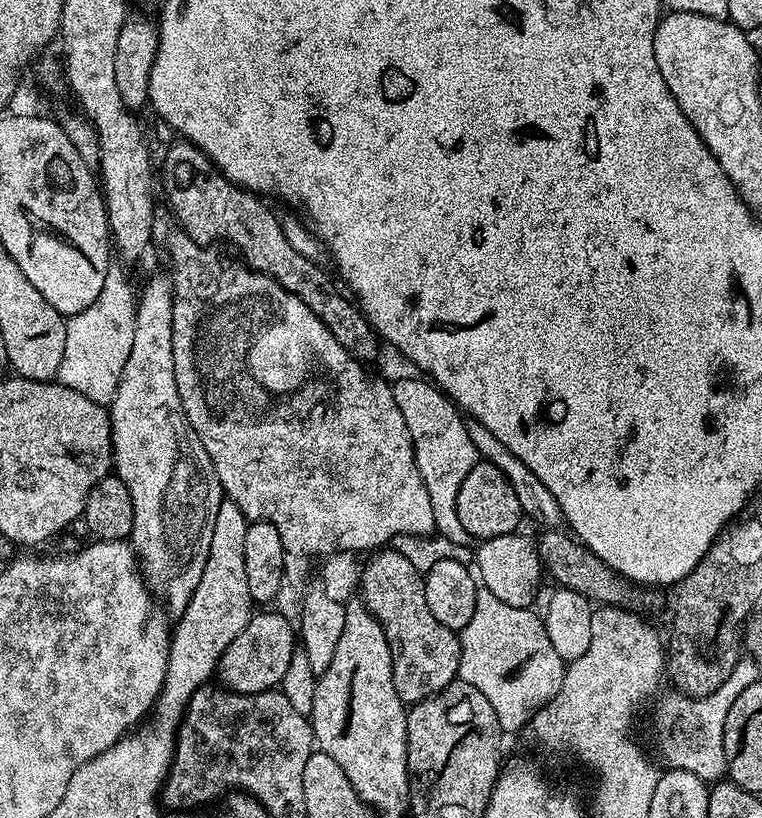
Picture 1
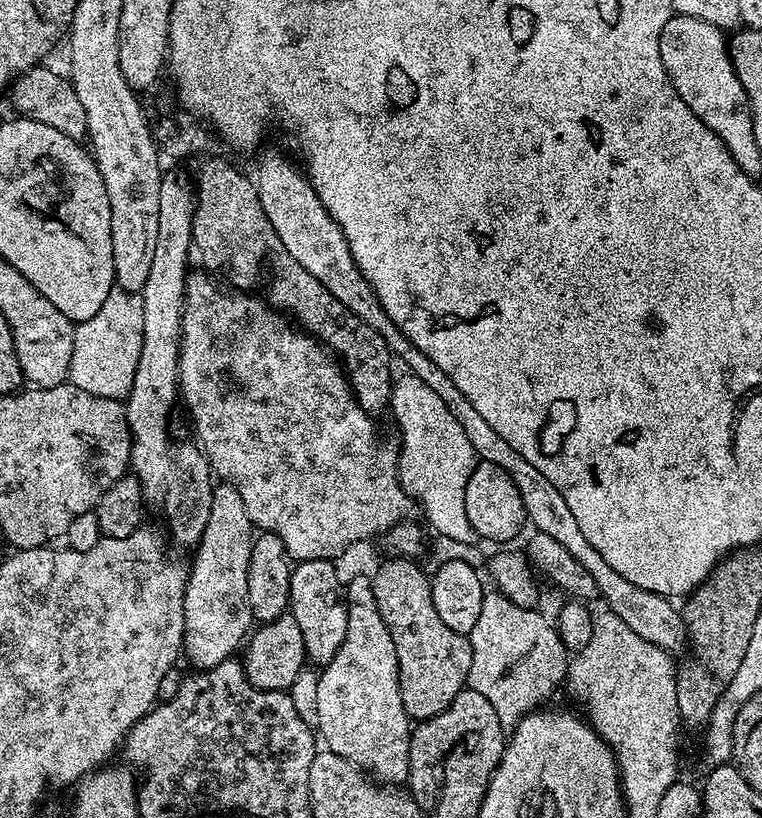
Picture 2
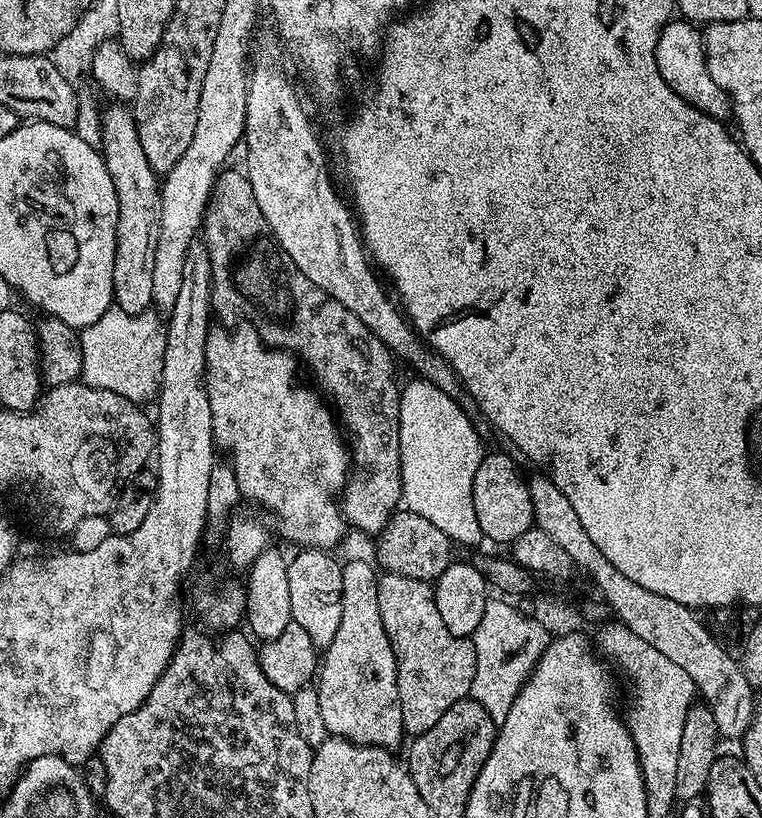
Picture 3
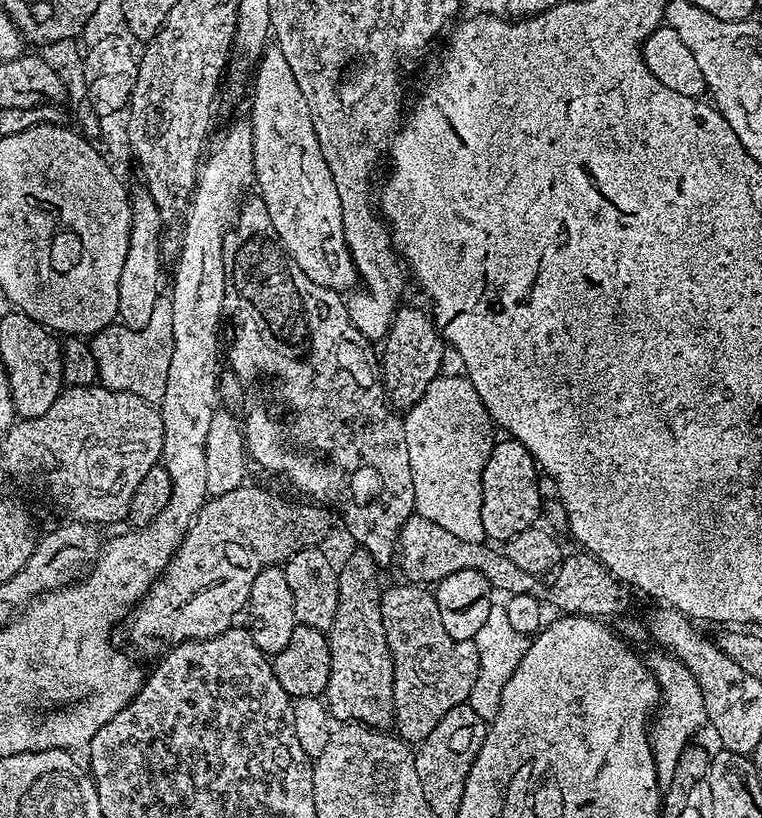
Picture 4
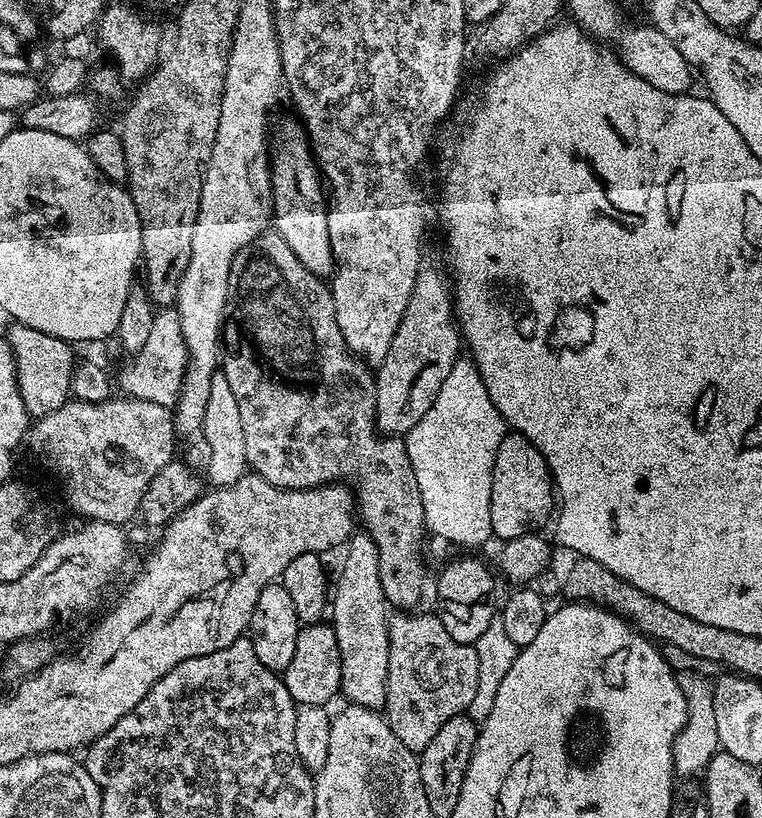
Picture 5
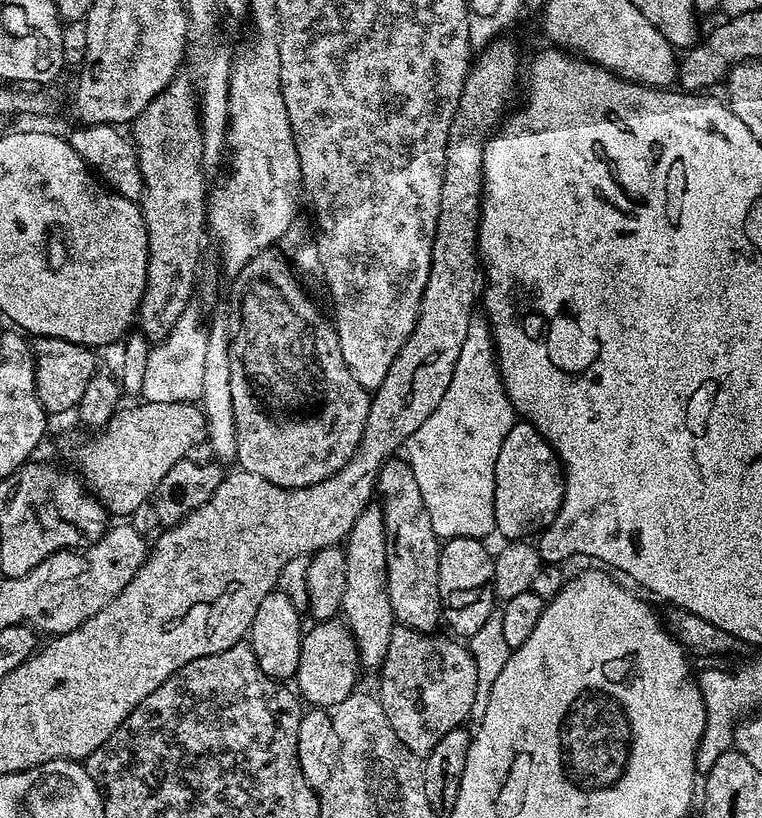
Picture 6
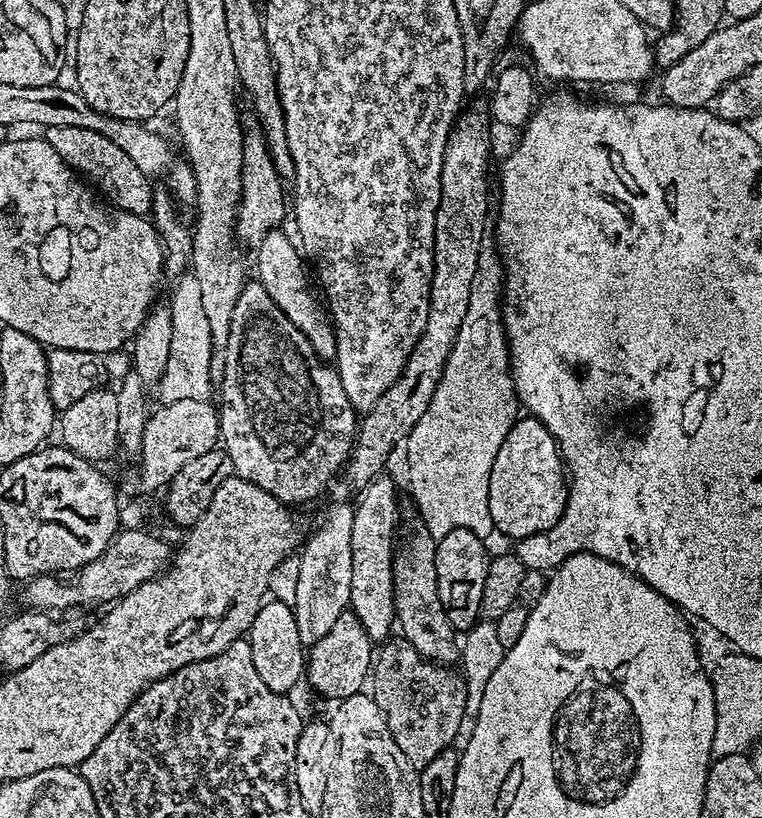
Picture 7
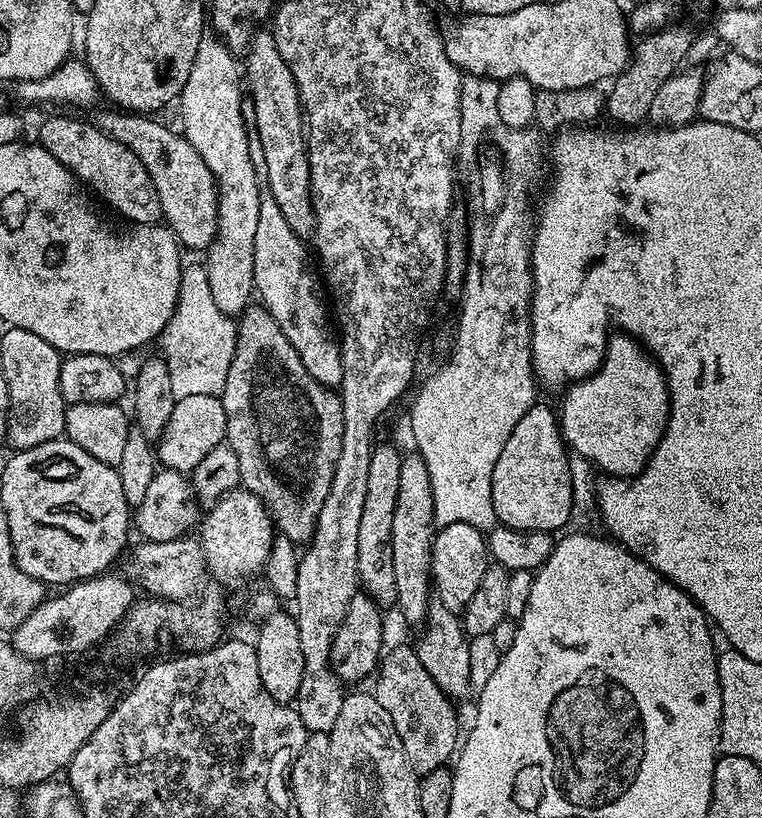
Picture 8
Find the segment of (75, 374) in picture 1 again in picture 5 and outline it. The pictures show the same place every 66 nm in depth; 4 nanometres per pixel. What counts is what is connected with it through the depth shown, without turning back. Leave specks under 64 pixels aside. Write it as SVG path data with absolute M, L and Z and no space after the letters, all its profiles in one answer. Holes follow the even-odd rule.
M175 310L157 311L154 318L154 330L150 330L150 338L146 338L146 346L131 357L132 360L124 368L118 384L127 395L136 400L158 402L158 406L172 408L180 396L180 387L184 381L184 372L188 368L188 351L182 338L180 315Z

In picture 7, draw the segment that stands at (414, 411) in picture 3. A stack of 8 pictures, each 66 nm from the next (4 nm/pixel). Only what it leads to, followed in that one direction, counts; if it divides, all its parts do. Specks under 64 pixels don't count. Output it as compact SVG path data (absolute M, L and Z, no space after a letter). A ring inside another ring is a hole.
M485 246L478 258L478 274L474 274L474 286L470 286L470 307L466 309L466 322L462 322L462 330L458 330L458 338L450 350L450 358L444 367L442 378L438 382L438 390L434 390L434 398L430 398L430 406L426 406L426 414L418 418L418 426L410 430L406 441L408 448L408 488L416 499L416 508L420 511L422 526L434 539L441 540L450 530L470 530L481 538L493 535L492 519L490 518L490 470L494 470L494 458L498 458L498 449L502 442L506 442L506 434L510 434L518 419L518 399L516 383L512 381L512 361L508 355L508 335L504 333L504 309L502 307L502 293L504 290L504 262L500 259L499 251L495 247Z

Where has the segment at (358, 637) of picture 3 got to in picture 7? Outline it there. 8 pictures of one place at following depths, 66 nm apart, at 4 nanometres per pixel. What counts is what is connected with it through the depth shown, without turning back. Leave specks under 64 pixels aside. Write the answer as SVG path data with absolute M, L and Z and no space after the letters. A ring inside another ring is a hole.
M388 474L374 477L357 496L360 497L354 500L354 526L350 526L350 559L354 569L350 577L350 611L362 622L362 630L373 642L384 642L396 620L392 539L396 536L400 504L396 501L396 484Z

